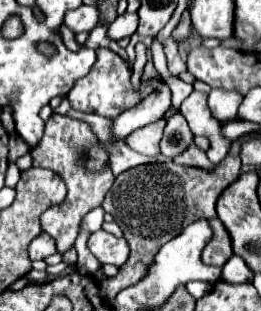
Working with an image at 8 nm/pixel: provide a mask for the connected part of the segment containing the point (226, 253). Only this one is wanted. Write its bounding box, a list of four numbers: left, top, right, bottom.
[201,220,233,266]

